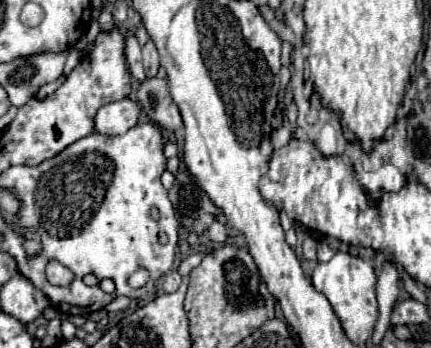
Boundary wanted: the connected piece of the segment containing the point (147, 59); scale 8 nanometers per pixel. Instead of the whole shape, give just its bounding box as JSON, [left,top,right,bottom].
[143,41,159,77]

